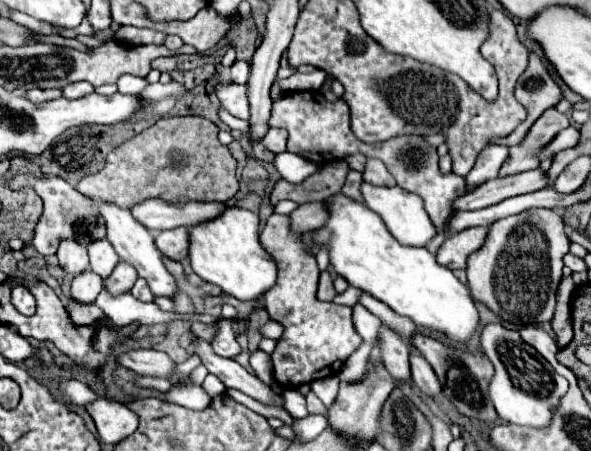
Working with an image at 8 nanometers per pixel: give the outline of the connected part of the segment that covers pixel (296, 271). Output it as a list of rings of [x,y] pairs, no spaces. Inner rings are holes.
[[[272,213],[260,233],[266,251],[278,261],[278,281],[264,295],[264,307],[274,321],[284,325],[284,335],[278,339],[272,353],[274,379],[284,387],[300,387],[316,379],[336,375],[344,361],[360,347],[362,337],[354,329],[352,309],[346,305],[326,303],[316,297],[318,265],[304,243],[302,233],[296,233],[290,215]]]

